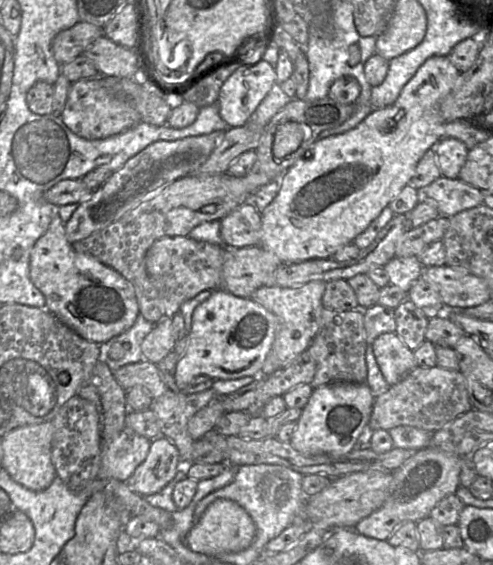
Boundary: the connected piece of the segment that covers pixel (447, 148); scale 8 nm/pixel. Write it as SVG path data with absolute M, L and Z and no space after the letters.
M444 138L435 145L434 151L441 174L451 179L459 178L469 151L466 145L456 138Z

